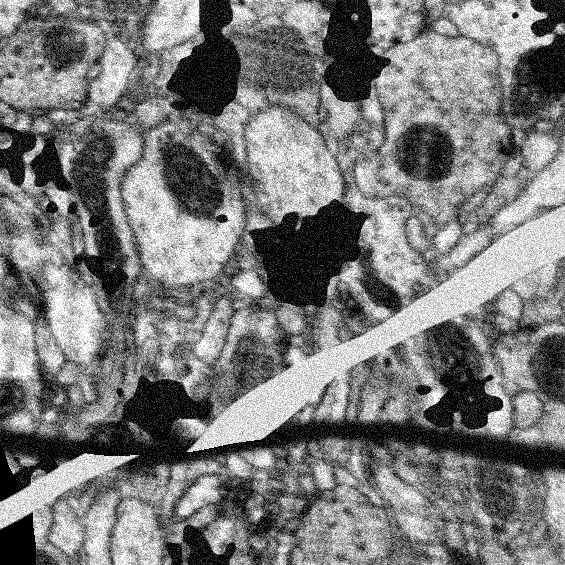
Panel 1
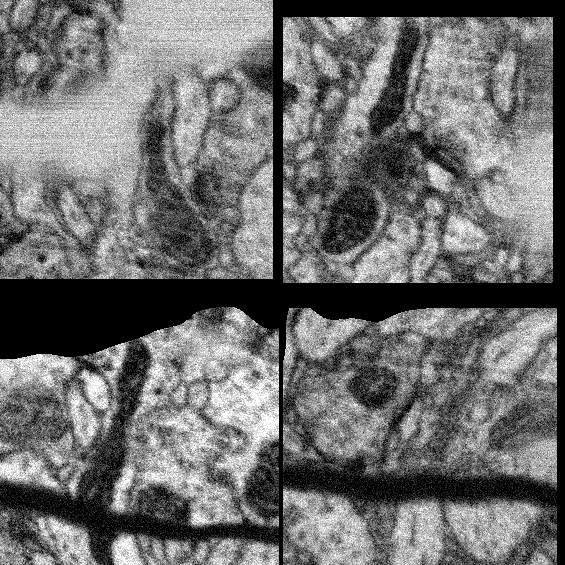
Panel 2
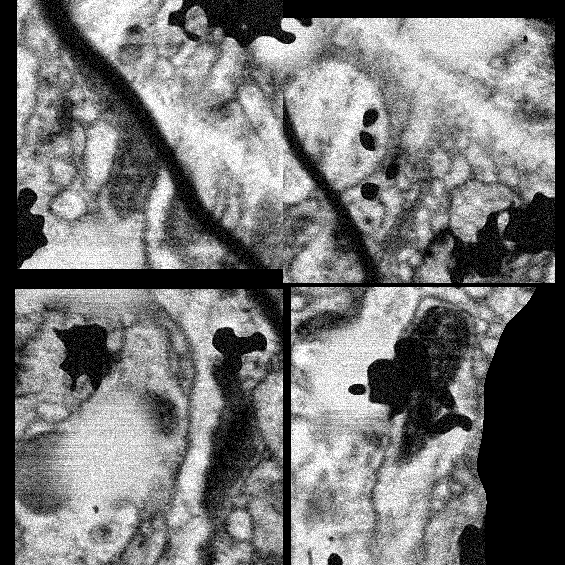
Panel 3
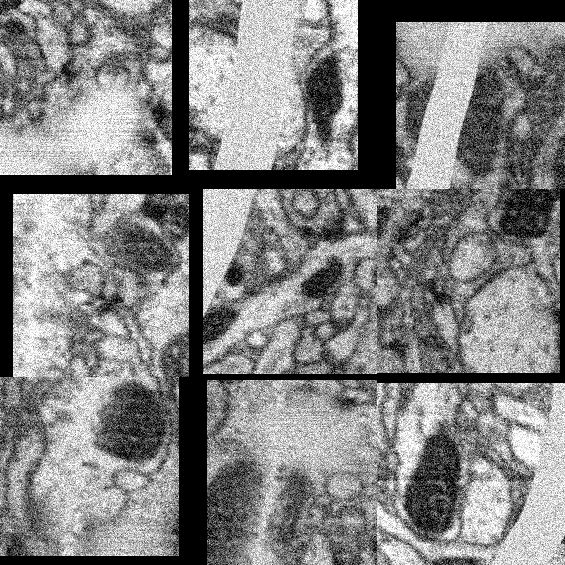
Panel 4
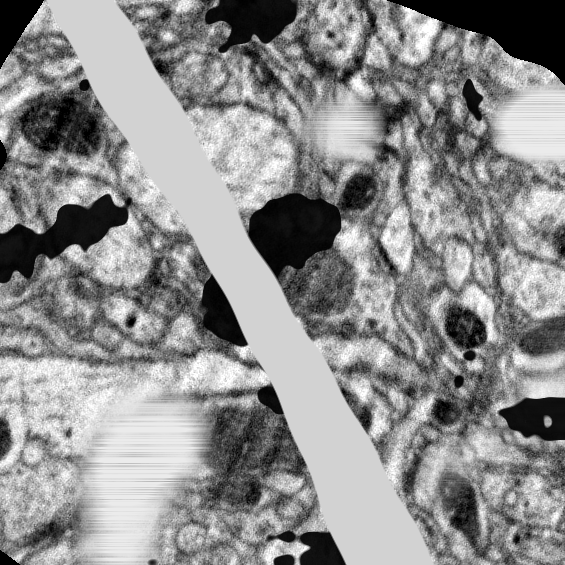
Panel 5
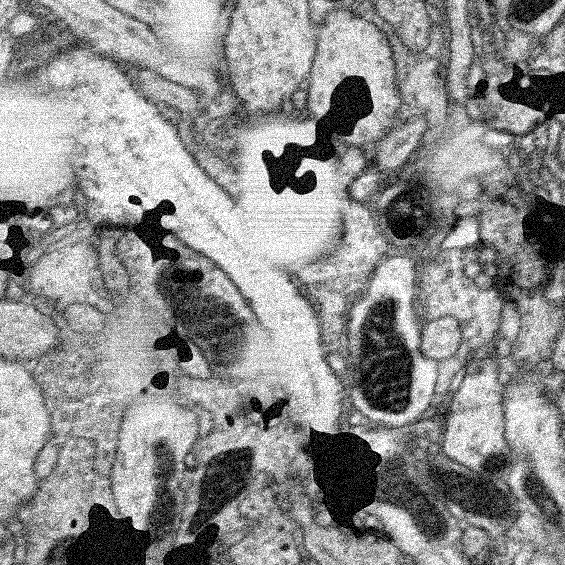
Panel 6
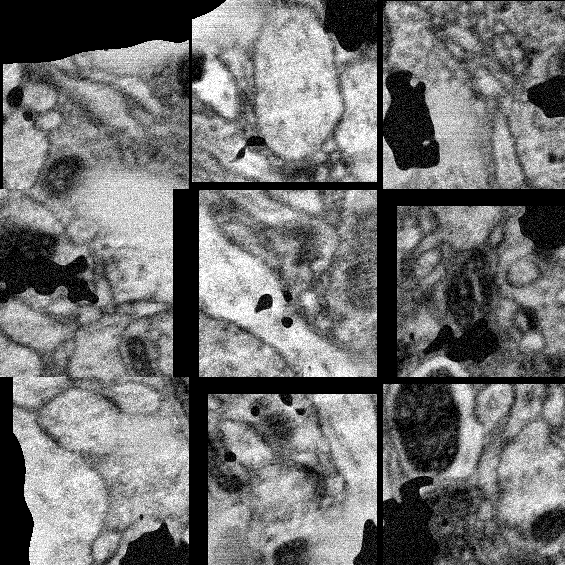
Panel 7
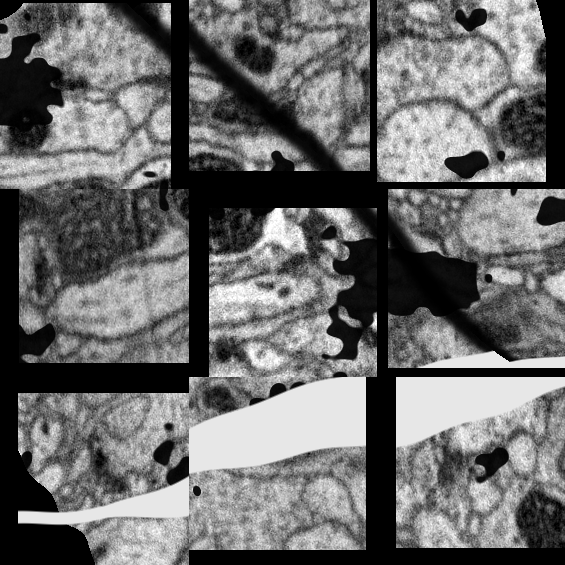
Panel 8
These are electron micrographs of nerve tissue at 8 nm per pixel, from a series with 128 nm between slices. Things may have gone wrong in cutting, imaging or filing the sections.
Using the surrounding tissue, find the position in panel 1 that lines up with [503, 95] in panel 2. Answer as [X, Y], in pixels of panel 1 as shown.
[212, 366]

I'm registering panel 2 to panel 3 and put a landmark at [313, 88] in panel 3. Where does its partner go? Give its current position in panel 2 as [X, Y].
[507, 514]

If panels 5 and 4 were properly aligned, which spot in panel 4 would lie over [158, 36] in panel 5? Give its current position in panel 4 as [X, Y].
[454, 204]

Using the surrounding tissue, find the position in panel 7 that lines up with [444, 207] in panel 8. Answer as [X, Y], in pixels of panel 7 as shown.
[328, 146]

